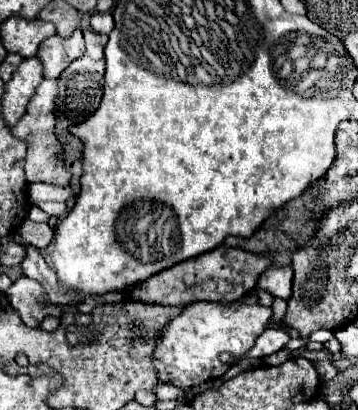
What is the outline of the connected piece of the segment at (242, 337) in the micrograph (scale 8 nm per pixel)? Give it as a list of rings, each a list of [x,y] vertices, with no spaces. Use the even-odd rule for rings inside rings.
[[[193,302],[171,320],[165,328],[161,342],[155,348],[155,368],[161,380],[171,382],[173,386],[189,388],[201,382],[209,382],[225,374],[225,362],[219,360],[219,354],[227,352],[231,358],[243,358],[255,344],[255,340],[269,328],[273,308],[261,304],[221,304],[221,302]]]

